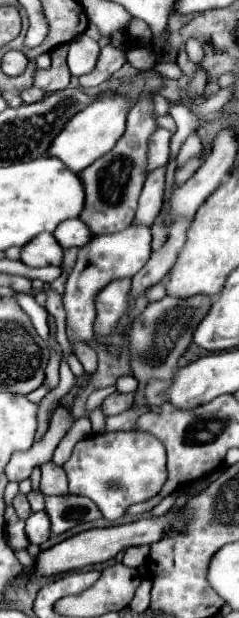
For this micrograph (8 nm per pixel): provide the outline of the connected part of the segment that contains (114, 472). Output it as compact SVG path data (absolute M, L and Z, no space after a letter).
M142 431L111 432L83 438L75 444L73 456L63 468L69 478L69 492L93 500L107 520L117 520L131 504L153 498L159 492L159 484L167 478L163 442Z

